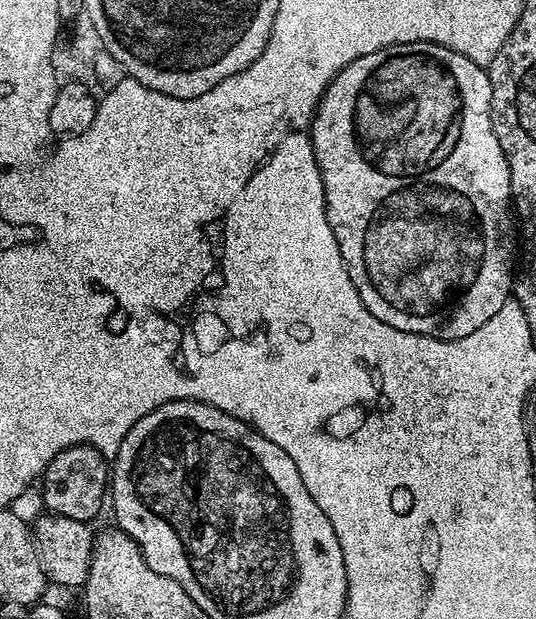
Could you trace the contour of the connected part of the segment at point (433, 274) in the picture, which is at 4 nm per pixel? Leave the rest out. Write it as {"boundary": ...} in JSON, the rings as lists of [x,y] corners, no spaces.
{"boundary":[[[427,42],[392,44],[383,50],[375,50],[375,54],[360,56],[327,86],[313,116],[311,135],[323,178],[325,209],[327,222],[331,222],[331,234],[335,234],[335,242],[339,242],[343,262],[363,306],[367,306],[367,310],[371,310],[379,322],[400,332],[436,336],[439,340],[458,340],[467,338],[467,334],[475,334],[479,326],[491,324],[496,316],[500,316],[501,309],[510,303],[511,289],[515,284],[515,228],[513,232],[509,167],[499,146],[499,138],[495,138],[495,130],[491,126],[491,82],[488,71],[482,65],[471,62],[471,58],[455,50]]]}

